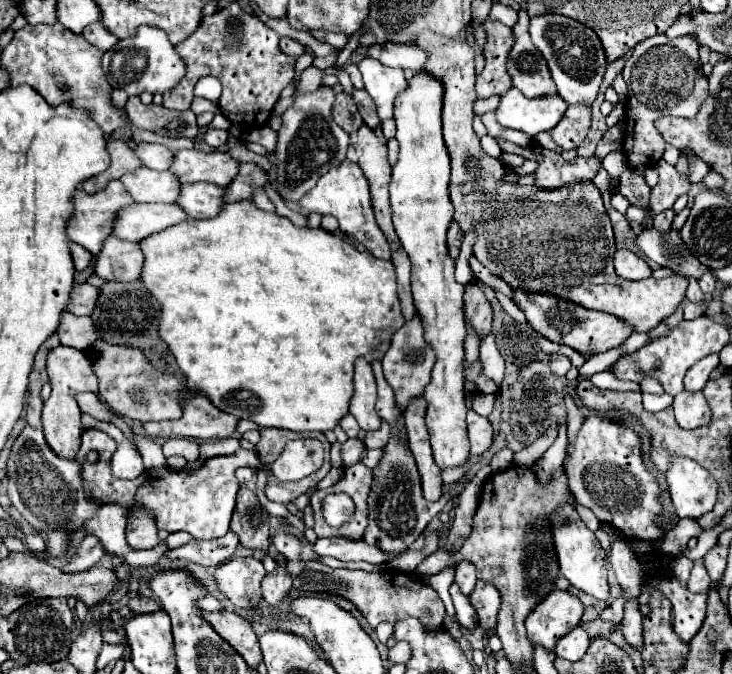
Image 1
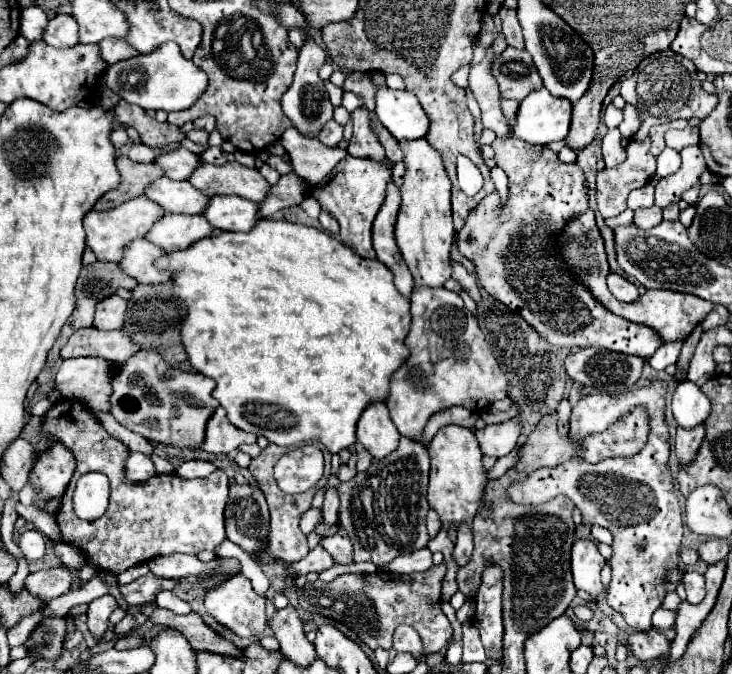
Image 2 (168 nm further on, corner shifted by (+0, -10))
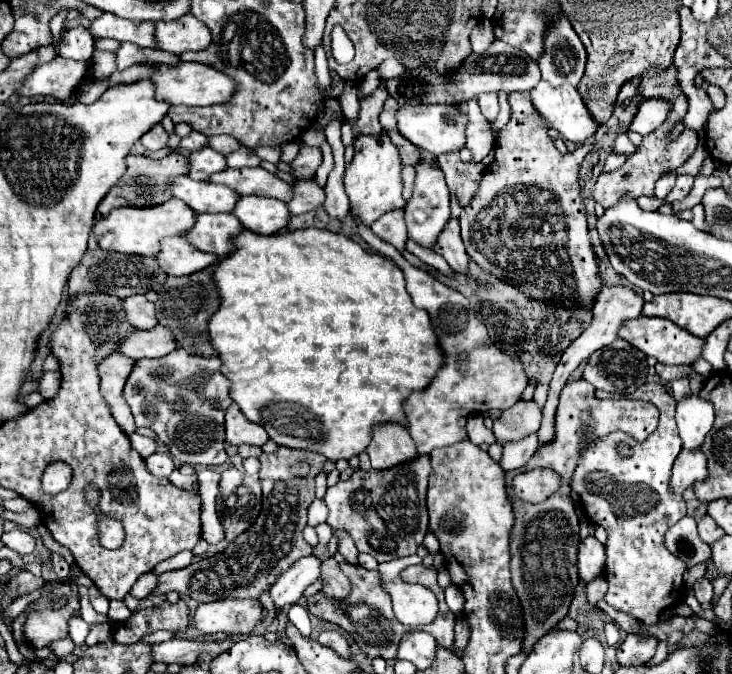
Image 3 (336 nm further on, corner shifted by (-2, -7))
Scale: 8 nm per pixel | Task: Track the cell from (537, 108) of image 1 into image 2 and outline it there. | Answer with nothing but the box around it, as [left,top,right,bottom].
[514,87,572,145]

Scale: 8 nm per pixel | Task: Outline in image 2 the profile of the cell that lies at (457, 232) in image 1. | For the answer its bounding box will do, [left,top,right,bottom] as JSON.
[458,99,664,357]

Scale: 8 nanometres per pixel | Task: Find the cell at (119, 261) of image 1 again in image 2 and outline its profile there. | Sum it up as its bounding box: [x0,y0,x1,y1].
[122,239,172,283]

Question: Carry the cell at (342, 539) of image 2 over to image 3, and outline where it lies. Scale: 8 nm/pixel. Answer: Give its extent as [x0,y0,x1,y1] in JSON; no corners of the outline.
[320,556,350,598]

